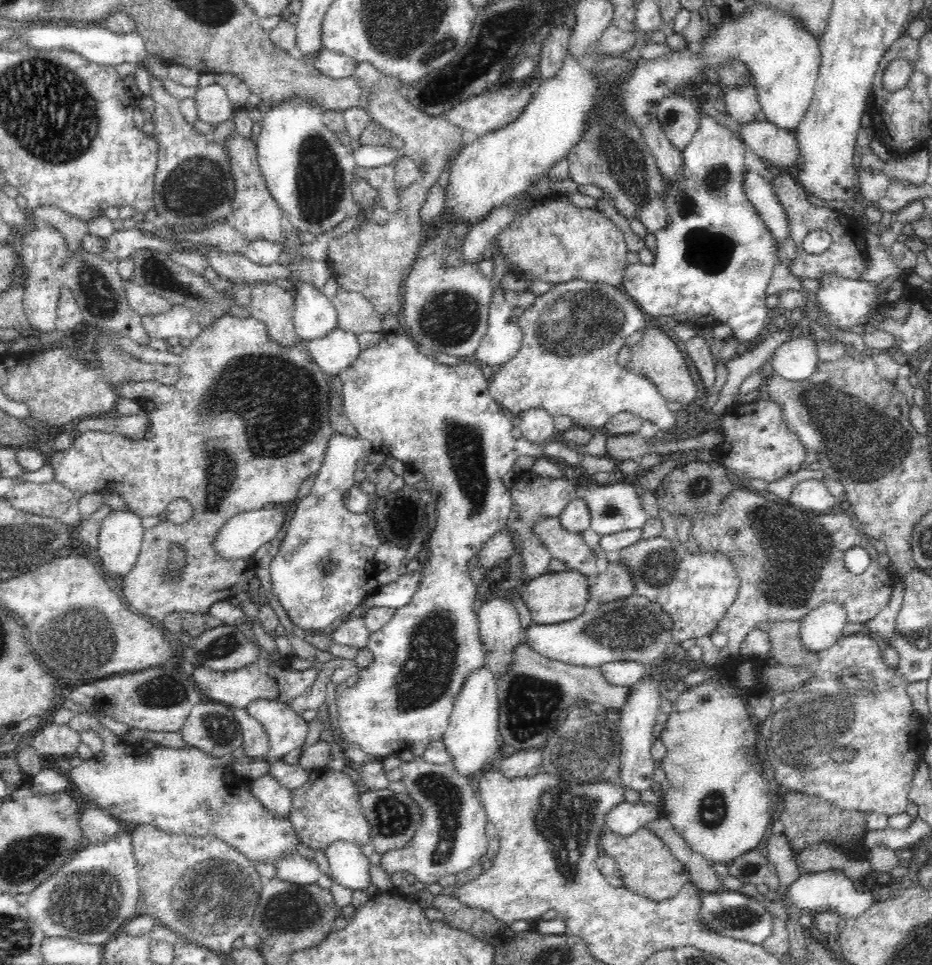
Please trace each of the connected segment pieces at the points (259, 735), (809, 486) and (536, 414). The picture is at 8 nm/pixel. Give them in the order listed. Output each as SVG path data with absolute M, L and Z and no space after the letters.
M233 709L233 711L242 727L244 737L242 747L245 754L262 758L269 750L269 736L264 725L252 718L246 709Z
M802 480L792 490L787 503L806 513L826 514L843 505L843 500L833 496L823 480Z
M530 409L528 412L518 414L518 417L522 437L531 442L531 445L546 445L546 440L555 431L554 417L544 409Z

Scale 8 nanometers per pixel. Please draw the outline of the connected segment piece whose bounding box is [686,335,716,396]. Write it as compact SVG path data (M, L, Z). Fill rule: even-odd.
M695 335L691 340L686 342L688 356L694 361L694 365L702 377L704 387L706 387L707 396L712 394L716 380L716 366L714 365L713 355L710 350L710 344L706 338Z

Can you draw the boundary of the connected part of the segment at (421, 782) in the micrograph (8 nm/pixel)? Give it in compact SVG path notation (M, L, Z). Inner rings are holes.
M422 758L404 761L399 768L406 795L422 809L422 824L408 846L382 854L381 867L389 875L408 872L427 885L476 865L487 854L489 845L486 834L489 819L478 798L476 778L459 777L451 764L431 764Z

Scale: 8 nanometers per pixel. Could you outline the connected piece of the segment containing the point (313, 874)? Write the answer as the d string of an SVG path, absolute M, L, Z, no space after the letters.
M302 856L283 857L275 864L276 877L292 884L310 885L318 881L320 870L314 859L308 860Z

